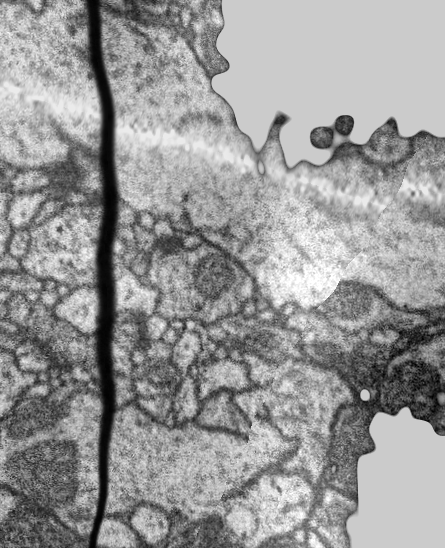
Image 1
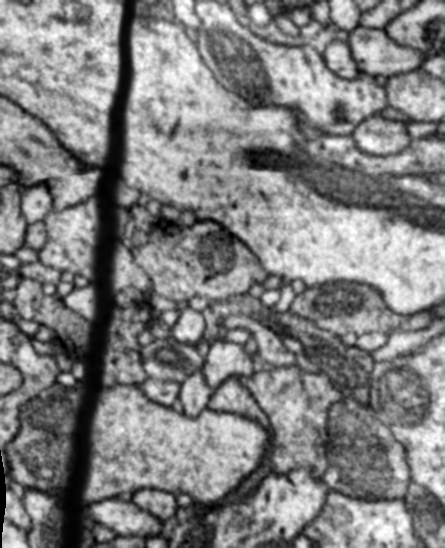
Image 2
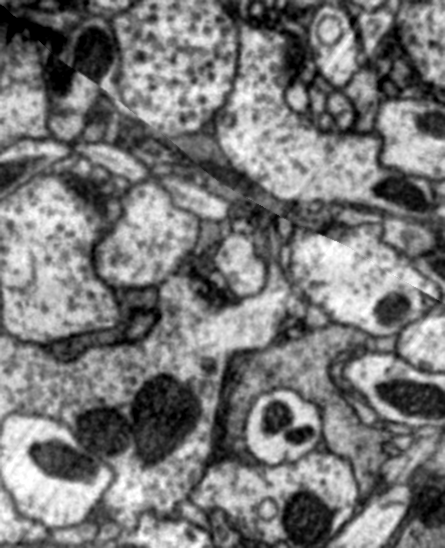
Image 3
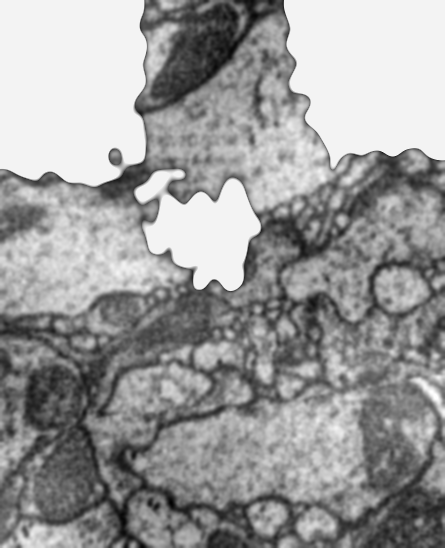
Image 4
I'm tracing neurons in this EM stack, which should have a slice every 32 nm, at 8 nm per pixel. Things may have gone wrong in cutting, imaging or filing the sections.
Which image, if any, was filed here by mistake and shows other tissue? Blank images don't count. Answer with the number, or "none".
3

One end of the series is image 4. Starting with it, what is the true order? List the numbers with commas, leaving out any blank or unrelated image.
4, 1, 2

